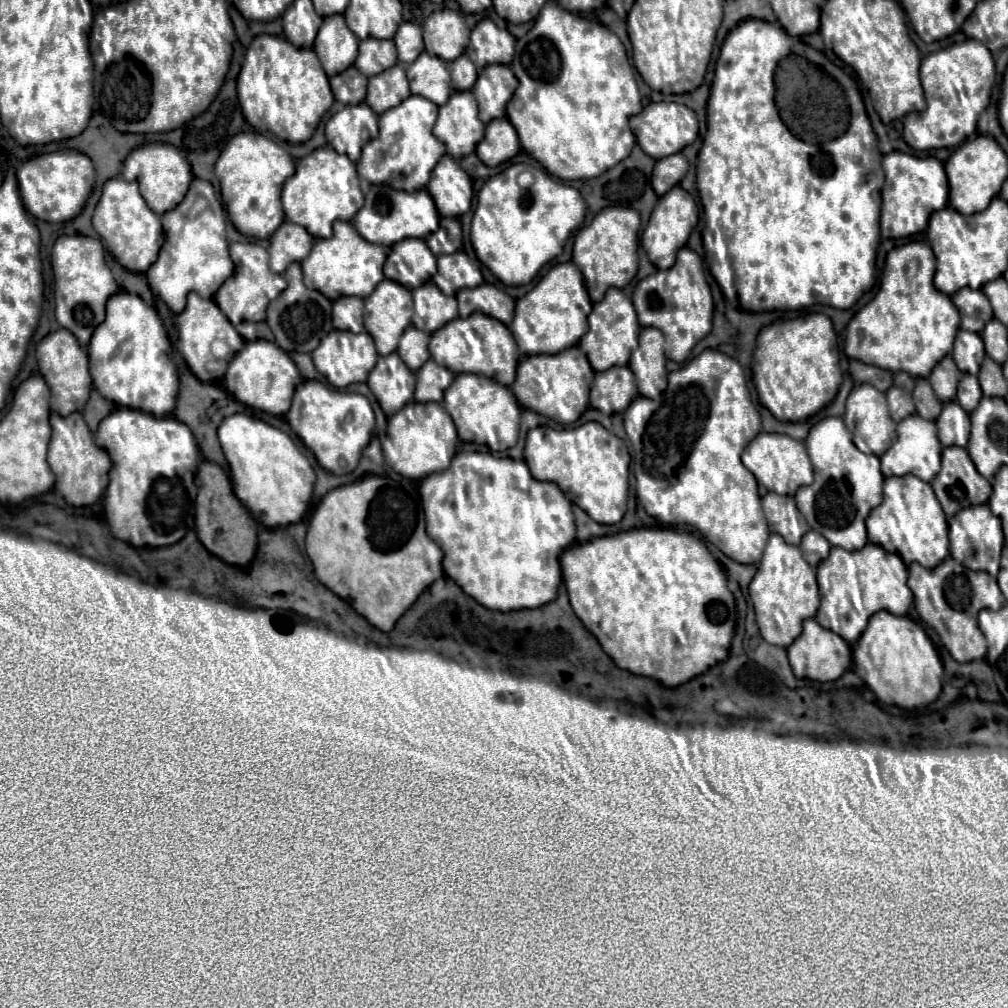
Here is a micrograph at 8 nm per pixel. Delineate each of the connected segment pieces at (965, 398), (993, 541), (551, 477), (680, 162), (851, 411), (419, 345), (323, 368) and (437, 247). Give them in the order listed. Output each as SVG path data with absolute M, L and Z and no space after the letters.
M963 375L961 385L959 385L959 391L957 391L957 401L959 401L959 405L961 405L967 413L971 413L971 411L977 407L977 403L979 403L981 397L983 397L983 393L981 393L981 387L979 387L977 377L973 377L973 375Z
M973 505L967 509L961 509L955 517L949 519L949 555L955 561L961 561L967 569L973 571L987 571L991 577L999 571L999 557L1003 549L1003 531L1001 523L987 505Z
M589 421L579 427L571 429L553 429L553 427L535 427L529 431L527 441L525 441L525 463L537 481L551 481L561 487L561 491L569 497L569 501L577 503L579 497L579 507L589 513L597 523L619 523L627 511L627 489L629 489L629 451L627 445L615 437L611 431L607 431L603 425Z
M675 153L669 157L663 157L655 163L653 175L651 175L651 185L657 195L665 195L671 187L679 185L683 175L687 173L687 159L683 153Z
M857 385L849 393L843 420L848 429L857 430L854 433L854 444L866 454L883 455L895 439L895 421L889 415L885 393L873 389L873 385Z
M407 327L405 333L401 335L399 341L399 357L405 361L405 365L409 365L409 369L417 371L427 359L429 359L429 335L417 327Z
M333 329L329 333L329 337L325 337L321 341L321 345L311 353L313 363L317 367L317 371L337 389L347 387L351 383L359 383L359 381L367 381L369 369L373 369L373 365L377 363L377 349L373 339L369 337L369 333L349 333L349 331L339 331Z
M441 219L439 221L439 229L435 233L431 233L425 241L427 241L427 245L429 245L429 249L435 253L435 255L442 254L452 254L459 249L451 243L451 239L449 239L449 235L447 235L447 231L441 227Z

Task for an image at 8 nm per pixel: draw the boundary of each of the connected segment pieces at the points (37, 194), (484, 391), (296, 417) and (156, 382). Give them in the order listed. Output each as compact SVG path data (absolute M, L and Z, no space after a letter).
M55 151L25 161L17 169L17 181L25 209L33 217L49 223L65 223L81 213L95 183L95 167L79 151Z
M473 373L457 375L453 385L449 385L449 389L445 391L443 407L451 415L461 441L487 445L491 451L505 451L515 447L521 409L513 393L507 387L495 383L493 379Z
M303 381L297 387L287 421L291 429L303 439L303 443L313 451L319 465L335 475L351 473L357 467L361 451L367 447L375 429L375 415L367 397L359 393L337 391L319 381Z
M119 291L107 301L107 319L95 329L91 343L89 343L89 371L93 377L93 385L97 391L123 407L139 409L145 413L151 413L155 417L165 417L171 415L175 409L175 399L177 399L177 387L179 387L179 377L177 377L177 367L171 361L171 357L165 353L171 349L171 343L167 339L163 321L159 319L157 311L143 303L139 295Z

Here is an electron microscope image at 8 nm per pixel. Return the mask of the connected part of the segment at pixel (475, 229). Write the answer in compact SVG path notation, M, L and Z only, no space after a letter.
M517 163L493 175L479 191L471 222L471 243L479 261L489 267L503 285L529 285L551 259L563 253L565 241L583 223L585 209L585 199L575 187L561 183L543 169Z

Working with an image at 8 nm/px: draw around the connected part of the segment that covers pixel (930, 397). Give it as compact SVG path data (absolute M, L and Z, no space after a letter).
M917 379L915 391L913 391L913 401L915 401L917 413L923 419L929 419L929 421L935 421L941 413L941 407L943 407L943 403L937 401L937 397L935 397L927 379Z

